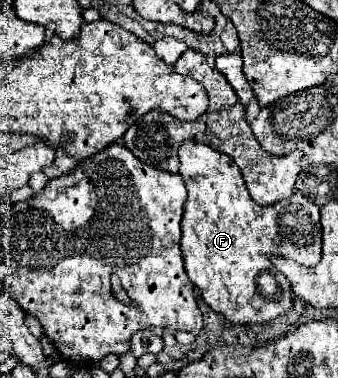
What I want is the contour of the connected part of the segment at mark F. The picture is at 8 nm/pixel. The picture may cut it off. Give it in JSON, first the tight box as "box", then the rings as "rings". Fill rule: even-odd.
{"box":[179,141,321,325],"rings":[[[197,141],[181,143],[179,161],[179,175],[187,185],[181,249],[191,283],[201,289],[201,297],[213,311],[237,325],[255,325],[285,313],[291,307],[291,287],[285,275],[273,269],[269,257],[285,255],[301,259],[303,265],[317,265],[321,259],[319,207],[301,193],[269,207],[257,205],[233,159]]]}

